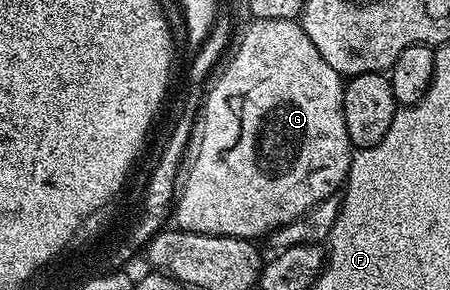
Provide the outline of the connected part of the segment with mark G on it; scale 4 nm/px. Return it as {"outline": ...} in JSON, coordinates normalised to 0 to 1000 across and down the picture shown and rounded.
{"outline":[[[564,66],[553,76],[547,117],[538,128],[538,145],[529,155],[529,172],[520,183],[520,200],[502,224],[502,241],[484,266],[484,283],[476,297],[464,297],[453,341],[464,348],[467,376],[447,376],[458,393],[458,472],[449,472],[449,528],[440,528],[433,552],[420,559],[422,586],[413,597],[413,628],[402,628],[400,662],[391,679],[391,703],[382,721],[382,762],[389,779],[409,797],[429,803],[460,803],[462,810],[489,810],[491,817],[544,817],[549,824],[589,821],[609,793],[631,783],[631,769],[649,769],[676,728],[691,721],[711,686],[729,672],[751,666],[762,648],[769,600],[778,590],[778,548],[782,538],[782,503],[773,479],[773,438],[764,438],[764,383],[760,379],[760,314],[764,303],[764,269],[758,252],[738,245],[702,176],[693,134],[671,103],[669,83],[660,69],[640,66],[587,66],[584,72]]]}

